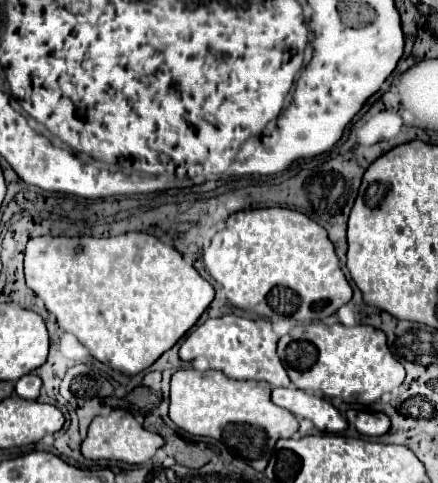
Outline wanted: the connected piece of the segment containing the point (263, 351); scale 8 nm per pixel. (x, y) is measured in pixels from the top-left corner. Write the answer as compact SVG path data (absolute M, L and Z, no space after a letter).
M224 315L218 319L208 319L196 331L192 331L180 347L180 357L192 361L204 355L210 361L210 369L218 369L232 379L254 379L266 381L272 387L290 387L286 369L276 355L278 337L266 319L246 319L236 315Z

